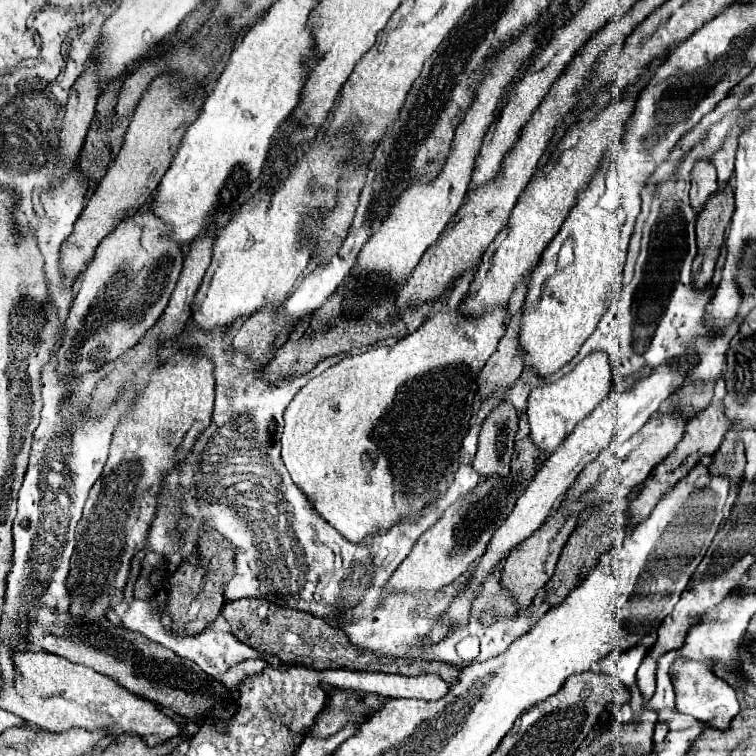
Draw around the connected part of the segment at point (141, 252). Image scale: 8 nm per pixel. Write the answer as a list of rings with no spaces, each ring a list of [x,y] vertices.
[[[146,210],[118,224],[118,228],[106,240],[102,240],[100,246],[96,248],[96,254],[92,262],[86,266],[80,286],[76,288],[78,292],[70,306],[62,346],[56,352],[58,376],[60,378],[82,378],[84,374],[94,372],[108,362],[114,362],[128,348],[138,344],[140,338],[162,316],[168,304],[168,298],[178,282],[182,262],[184,262],[182,248],[174,246],[174,242],[166,242],[166,238],[158,234],[158,218],[154,218],[152,214],[146,214]]]

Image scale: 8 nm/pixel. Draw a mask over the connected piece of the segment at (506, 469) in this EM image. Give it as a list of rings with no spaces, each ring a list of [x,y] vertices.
[[[504,400],[484,420],[472,468],[484,478],[496,478],[496,476],[506,478],[510,474],[510,458],[514,452],[516,432],[518,432],[516,412]]]

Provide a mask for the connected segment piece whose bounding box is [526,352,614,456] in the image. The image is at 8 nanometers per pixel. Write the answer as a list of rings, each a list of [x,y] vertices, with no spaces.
[[[594,352],[586,356],[570,374],[562,376],[558,382],[536,386],[528,398],[528,424],[530,424],[530,440],[538,446],[538,450],[546,456],[554,454],[554,450],[572,434],[578,422],[594,412],[600,402],[612,390],[612,368],[604,352]]]

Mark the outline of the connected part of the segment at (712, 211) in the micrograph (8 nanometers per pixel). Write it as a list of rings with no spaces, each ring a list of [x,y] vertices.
[[[730,186],[720,188],[714,198],[706,204],[706,210],[698,216],[696,222],[696,242],[698,254],[692,264],[692,282],[696,288],[706,288],[714,278],[716,262],[722,252],[726,228],[734,212],[734,192]]]

